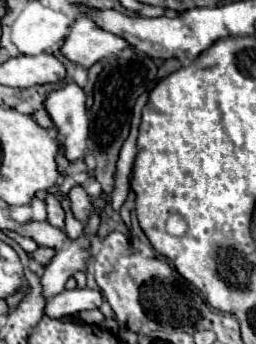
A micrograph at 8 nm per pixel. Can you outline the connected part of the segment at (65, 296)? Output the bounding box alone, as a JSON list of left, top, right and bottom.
[46,289,102,319]

